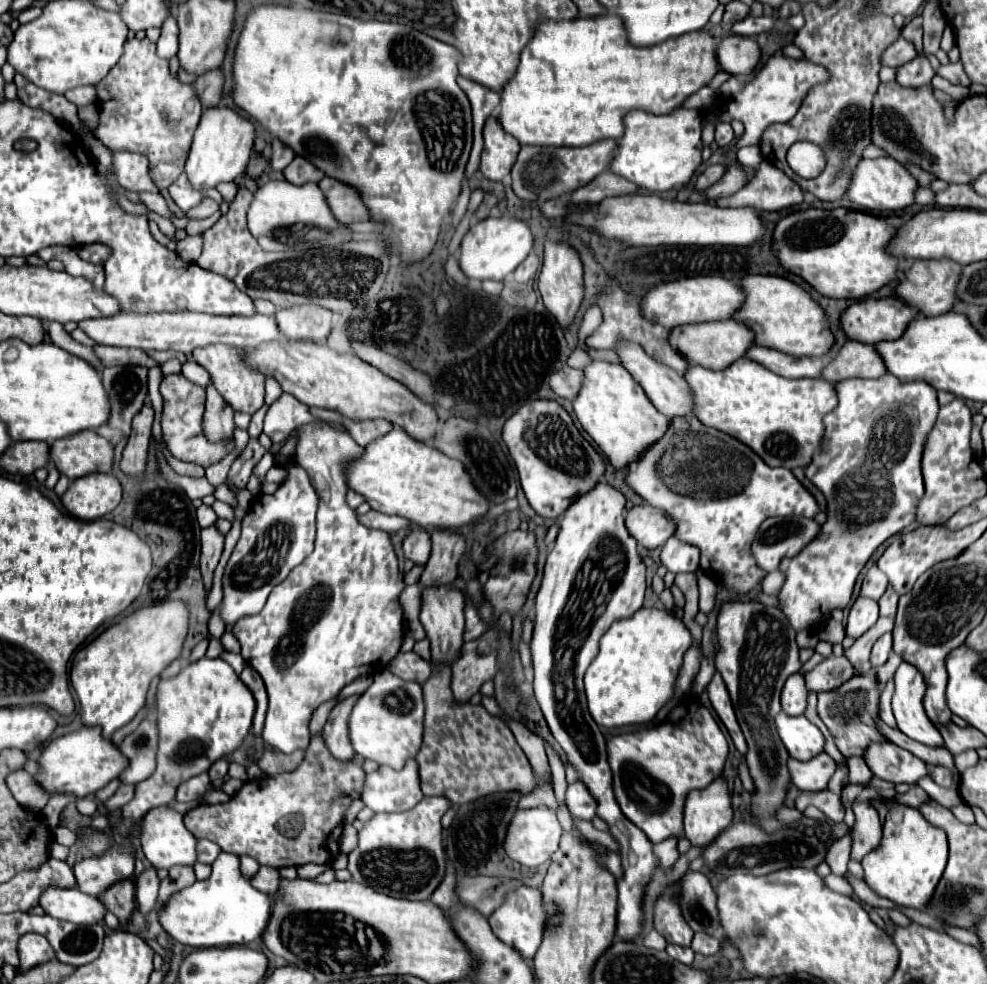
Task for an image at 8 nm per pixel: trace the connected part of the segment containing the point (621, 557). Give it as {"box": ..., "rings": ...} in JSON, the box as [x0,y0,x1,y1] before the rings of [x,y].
{"box":[530,481,656,941],"rings":[[[600,481],[598,487],[594,487],[594,491],[588,491],[586,495],[582,495],[582,499],[576,499],[566,509],[566,515],[560,517],[560,533],[558,533],[554,549],[548,555],[542,587],[536,595],[534,637],[532,637],[530,649],[532,649],[532,661],[534,661],[534,695],[548,721],[548,727],[554,739],[566,751],[568,761],[578,769],[580,779],[586,783],[586,787],[598,801],[598,817],[602,817],[610,825],[610,833],[620,843],[624,877],[618,881],[618,931],[616,933],[620,939],[630,941],[642,929],[642,895],[644,895],[644,885],[648,883],[648,879],[652,877],[656,869],[656,857],[652,853],[650,839],[646,839],[646,835],[622,815],[614,799],[612,773],[610,773],[608,759],[606,759],[604,735],[588,713],[584,683],[582,683],[582,677],[588,665],[598,655],[598,641],[604,635],[604,631],[616,619],[632,617],[642,607],[642,599],[646,591],[646,567],[638,555],[634,539],[626,531],[626,525],[624,525],[626,507],[624,505],[626,505],[624,495],[612,485],[608,485],[606,481]]]}

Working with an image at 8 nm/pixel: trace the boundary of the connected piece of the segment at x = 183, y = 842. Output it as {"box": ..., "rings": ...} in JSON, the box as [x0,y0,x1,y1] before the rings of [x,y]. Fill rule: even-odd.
{"box":[140,805,196,869],"rings":[[[160,805],[150,809],[140,821],[140,843],[146,859],[156,867],[156,869],[170,869],[174,865],[194,865],[196,863],[196,841],[194,835],[186,829],[182,823],[182,815],[174,811],[172,807]]]}

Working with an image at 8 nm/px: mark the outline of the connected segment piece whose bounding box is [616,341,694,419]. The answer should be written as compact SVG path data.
M620 343L616 353L622 359L622 365L628 369L628 373L634 377L634 381L638 381L638 385L644 389L644 393L648 395L648 399L652 401L652 405L666 415L668 419L674 417L686 417L694 411L694 395L690 395L690 387L686 383L686 379L682 375L678 375L676 371L672 371L670 367L664 367L662 363L654 361L652 357L648 357L642 347L638 347L636 343Z

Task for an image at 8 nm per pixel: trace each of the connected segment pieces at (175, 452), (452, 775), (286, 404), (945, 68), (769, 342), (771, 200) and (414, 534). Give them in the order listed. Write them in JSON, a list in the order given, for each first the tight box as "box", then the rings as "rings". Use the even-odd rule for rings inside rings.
[{"box":[160,373,234,467],"rings":[[[182,373],[178,375],[166,375],[160,383],[160,395],[164,399],[162,407],[162,437],[166,443],[166,449],[172,453],[172,457],[180,461],[190,461],[200,467],[210,467],[218,463],[222,457],[226,457],[234,449],[234,439],[226,439],[222,443],[212,443],[206,439],[206,433],[202,431],[202,411],[206,403],[206,389],[188,381]]]},{"box":[416,666,538,805],"rings":[[[433,666],[432,677],[424,683],[424,703],[426,703],[424,743],[416,757],[424,795],[446,795],[454,805],[462,805],[498,791],[518,791],[522,795],[528,795],[538,787],[538,777],[528,757],[516,743],[508,725],[502,719],[490,715],[482,705],[456,703],[450,691],[450,669],[446,669],[446,666]]]},{"box":[264,393,314,443],"rings":[[[284,393],[270,405],[266,419],[264,419],[264,433],[274,441],[282,443],[290,437],[294,427],[300,427],[302,423],[312,423],[314,417],[310,415],[308,407],[294,399],[294,395]]]},{"box":[936,63,970,87],"rings":[[[950,63],[950,65],[940,65],[940,69],[936,71],[940,77],[948,79],[950,83],[954,85],[964,85],[964,87],[970,87],[970,79],[962,67],[962,63]]]},{"box":[734,275,834,357],"rings":[[[746,275],[740,283],[742,291],[746,291],[746,307],[742,307],[734,319],[746,323],[746,327],[754,331],[754,343],[798,357],[822,357],[828,353],[834,337],[826,327],[826,315],[802,287],[774,275]]]},{"box":[718,161,804,211],"rings":[[[762,161],[756,169],[756,175],[742,187],[736,195],[724,197],[718,205],[726,207],[744,207],[754,205],[754,209],[778,211],[784,207],[800,205],[804,199],[802,189],[788,175],[778,171],[772,163]]]},{"box":[404,525,430,567],"rings":[[[418,525],[410,527],[410,535],[404,539],[404,555],[414,565],[424,567],[428,563],[428,559],[430,559],[430,535],[422,527],[418,527]]]}]

